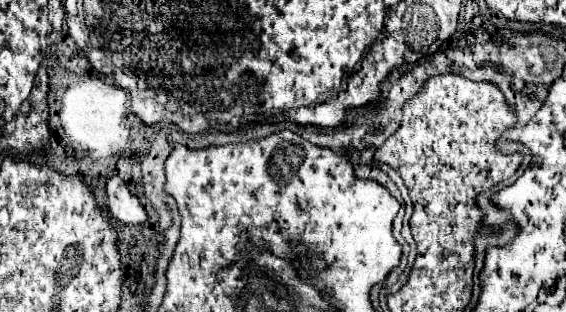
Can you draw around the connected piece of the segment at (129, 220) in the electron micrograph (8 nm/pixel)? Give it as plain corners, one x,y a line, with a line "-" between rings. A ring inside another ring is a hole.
120,176
106,178
106,196
108,196
108,210
112,218
122,224
144,224
146,210
136,196
130,194
124,180

